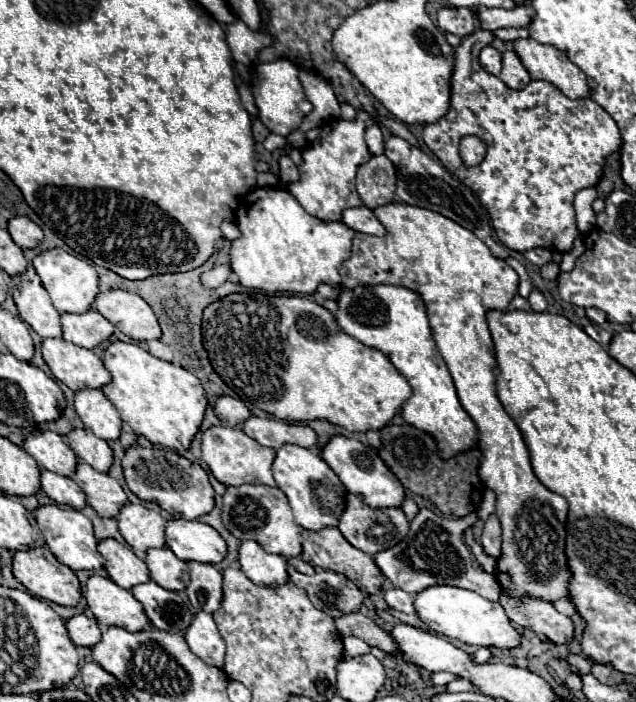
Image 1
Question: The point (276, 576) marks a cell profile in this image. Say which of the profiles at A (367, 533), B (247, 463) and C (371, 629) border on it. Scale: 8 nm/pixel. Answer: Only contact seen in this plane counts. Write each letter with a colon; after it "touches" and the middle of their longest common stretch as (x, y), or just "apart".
A: apart
B: apart
C: apart

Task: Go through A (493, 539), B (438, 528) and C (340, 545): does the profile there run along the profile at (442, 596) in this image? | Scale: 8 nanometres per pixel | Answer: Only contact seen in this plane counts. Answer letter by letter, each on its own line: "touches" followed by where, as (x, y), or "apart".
A: apart
B: touches (458, 587)
C: apart

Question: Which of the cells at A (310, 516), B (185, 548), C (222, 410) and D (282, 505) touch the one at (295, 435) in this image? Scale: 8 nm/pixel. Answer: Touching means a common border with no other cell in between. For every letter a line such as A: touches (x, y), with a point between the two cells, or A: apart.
A: touches (295, 444)
B: apart
C: touches (245, 419)
D: apart

